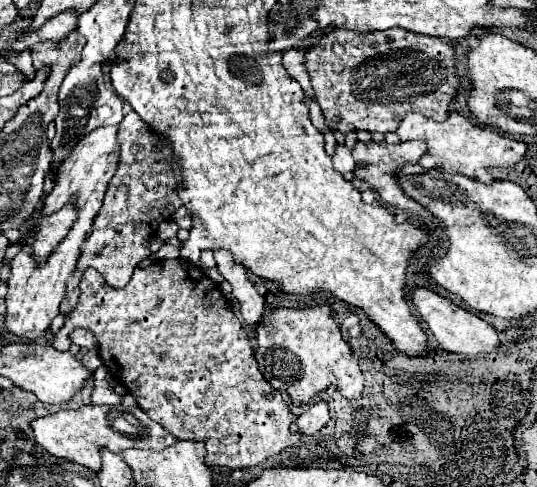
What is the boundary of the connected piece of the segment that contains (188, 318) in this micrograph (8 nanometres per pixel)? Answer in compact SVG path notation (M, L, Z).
M180 258L176 260L156 260L152 262L148 268L136 268L130 282L124 288L112 288L106 284L106 280L100 276L98 270L88 268L80 280L80 300L76 304L76 308L72 312L66 314L64 318L64 326L54 334L54 342L52 346L56 350L68 350L70 348L70 332L72 328L86 328L94 334L96 342L98 342L98 354L102 358L102 364L108 368L110 376L114 382L122 384L126 388L128 394L132 394L138 400L138 406L150 416L154 418L154 422L160 422L164 426L164 430L168 430L172 436L176 438L196 438L204 442L206 448L206 464L208 466L226 466L226 468L244 468L244 466L258 466L262 464L268 456L282 452L284 448L290 448L294 442L300 440L300 432L294 428L296 422L296 414L292 414L286 396L276 390L258 370L256 366L256 356L254 350L250 346L248 334L244 332L238 316L234 314L234 310L228 306L228 300L224 298L220 286L212 280L208 280L208 276L198 268L192 266L192 262L182 262Z

